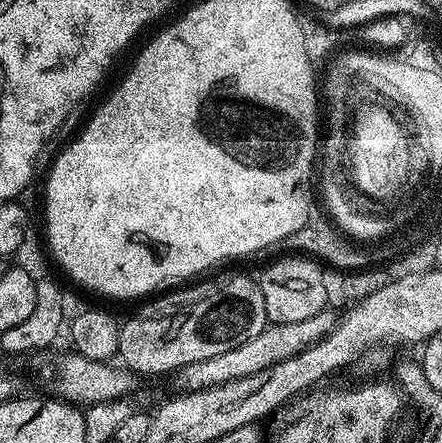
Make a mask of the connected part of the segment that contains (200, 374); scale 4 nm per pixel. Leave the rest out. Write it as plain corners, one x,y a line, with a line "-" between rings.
330,308
322,309
313,319
301,319
301,323
267,324
249,343
241,343
241,347
233,347
233,351
225,351
222,355
213,355
213,359
201,359
197,363
189,363
175,370
176,390
179,393
196,393
214,385
221,385
241,379
245,375
253,375
257,371
265,371
265,367
273,367
285,359
293,359
301,351
313,347
322,337
328,337
337,324
337,317

